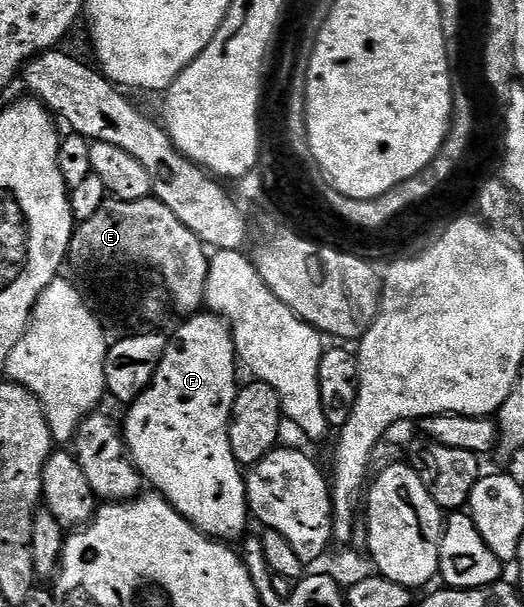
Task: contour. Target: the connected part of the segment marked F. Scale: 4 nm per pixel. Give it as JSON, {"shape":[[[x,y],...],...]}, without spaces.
{"shape":[[[214,313],[190,315],[184,322],[185,324],[177,332],[172,332],[169,344],[165,350],[165,356],[155,373],[155,377],[151,381],[151,385],[134,403],[128,404],[126,411],[129,412],[126,413],[125,419],[123,418],[125,446],[129,448],[129,457],[133,460],[135,466],[137,466],[137,470],[140,471],[142,480],[148,486],[150,483],[153,486],[150,488],[156,494],[162,495],[184,519],[191,521],[191,525],[198,527],[210,539],[234,541],[233,539],[238,538],[237,540],[240,540],[246,534],[246,532],[244,533],[245,526],[251,523],[251,516],[249,514],[249,498],[245,492],[246,476],[243,474],[242,467],[235,461],[235,453],[231,453],[231,441],[229,440],[231,409],[235,405],[235,397],[239,390],[239,382],[237,383],[239,360],[236,345],[233,344],[233,333],[229,323],[220,315]]]}

